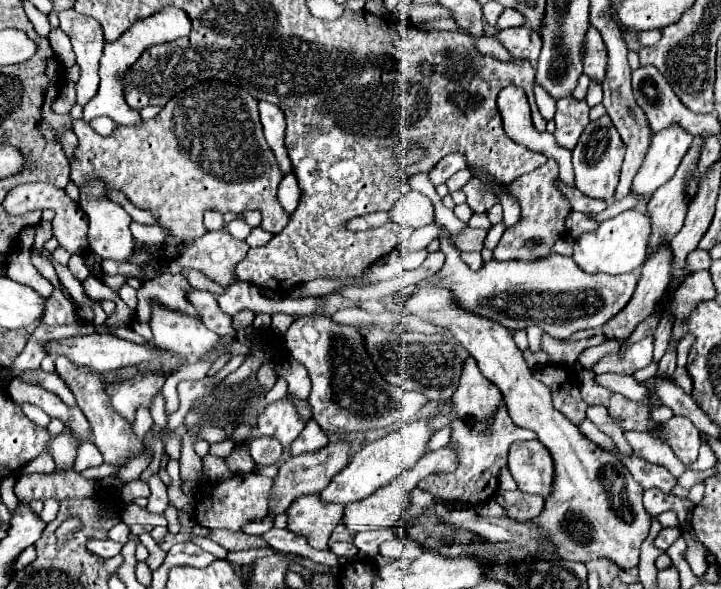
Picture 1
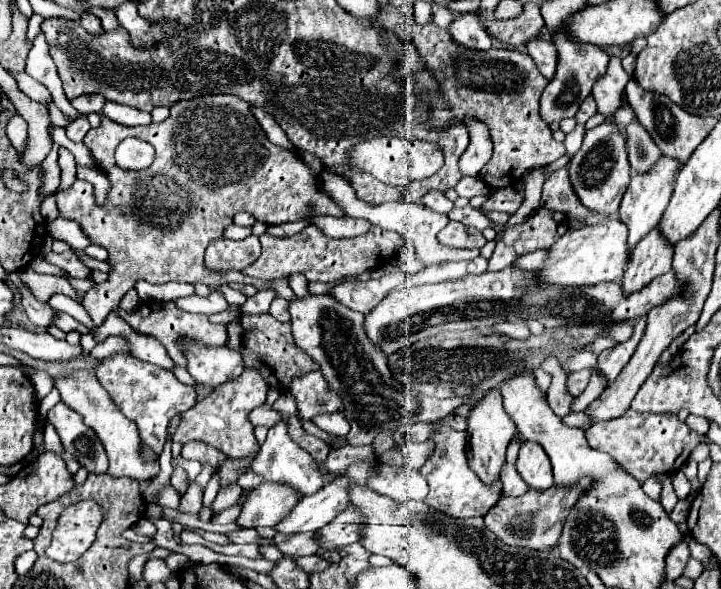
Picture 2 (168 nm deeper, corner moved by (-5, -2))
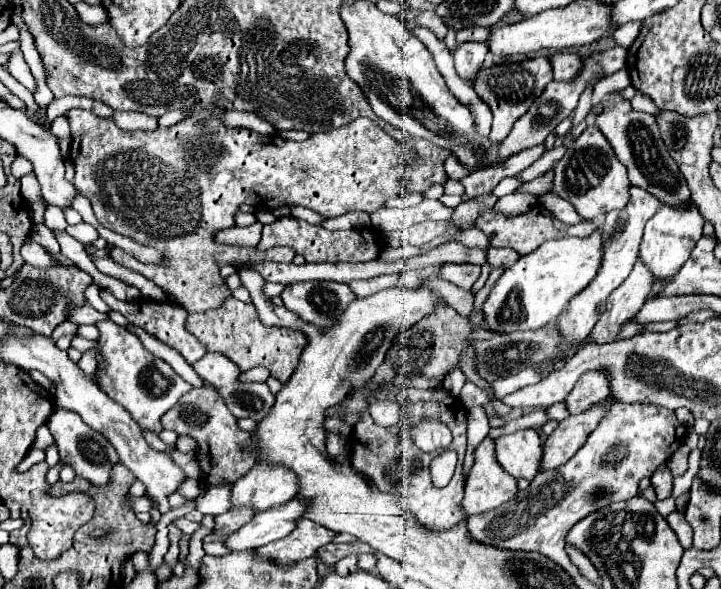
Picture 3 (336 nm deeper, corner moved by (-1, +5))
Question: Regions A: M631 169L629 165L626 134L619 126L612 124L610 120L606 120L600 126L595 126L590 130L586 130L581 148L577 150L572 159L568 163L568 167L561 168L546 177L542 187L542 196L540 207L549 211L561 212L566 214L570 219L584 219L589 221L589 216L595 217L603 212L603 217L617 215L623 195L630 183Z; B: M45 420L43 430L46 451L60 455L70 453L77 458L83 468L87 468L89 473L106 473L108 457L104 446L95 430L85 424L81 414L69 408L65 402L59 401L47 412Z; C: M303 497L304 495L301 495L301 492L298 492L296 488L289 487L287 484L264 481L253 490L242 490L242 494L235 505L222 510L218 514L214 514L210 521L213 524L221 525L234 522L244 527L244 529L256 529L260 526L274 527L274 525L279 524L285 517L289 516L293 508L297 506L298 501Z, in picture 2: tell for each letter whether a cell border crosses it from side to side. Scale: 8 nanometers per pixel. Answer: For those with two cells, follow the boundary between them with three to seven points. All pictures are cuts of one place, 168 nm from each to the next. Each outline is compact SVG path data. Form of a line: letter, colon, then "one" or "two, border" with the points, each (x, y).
A: two, border (568, 167), (570, 183), (577, 198), (597, 214)
B: two, border (46, 421), (54, 428), (65, 453)
C: two, border (252, 490), (244, 501), (236, 522)

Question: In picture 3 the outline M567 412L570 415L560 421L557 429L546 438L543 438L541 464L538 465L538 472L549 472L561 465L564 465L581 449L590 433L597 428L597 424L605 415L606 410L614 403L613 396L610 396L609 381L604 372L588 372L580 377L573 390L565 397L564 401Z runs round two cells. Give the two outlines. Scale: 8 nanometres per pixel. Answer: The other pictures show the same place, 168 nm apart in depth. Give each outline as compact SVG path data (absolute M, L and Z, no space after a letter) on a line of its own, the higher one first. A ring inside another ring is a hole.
M594 371L584 373L562 403L565 403L567 412L571 416L577 416L577 414L593 410L609 396L609 381L606 374Z
M609 396L593 410L577 416L570 414L564 421L560 421L557 429L543 438L542 458L541 464L538 465L538 472L549 472L567 463L585 444L587 437L597 428L597 424L613 403L613 396Z

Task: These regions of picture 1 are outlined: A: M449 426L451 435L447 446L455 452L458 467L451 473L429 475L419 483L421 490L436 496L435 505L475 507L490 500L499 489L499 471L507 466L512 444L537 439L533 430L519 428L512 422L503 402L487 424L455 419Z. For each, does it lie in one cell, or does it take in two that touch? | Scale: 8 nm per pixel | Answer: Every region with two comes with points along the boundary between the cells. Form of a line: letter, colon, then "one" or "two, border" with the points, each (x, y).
A: one

